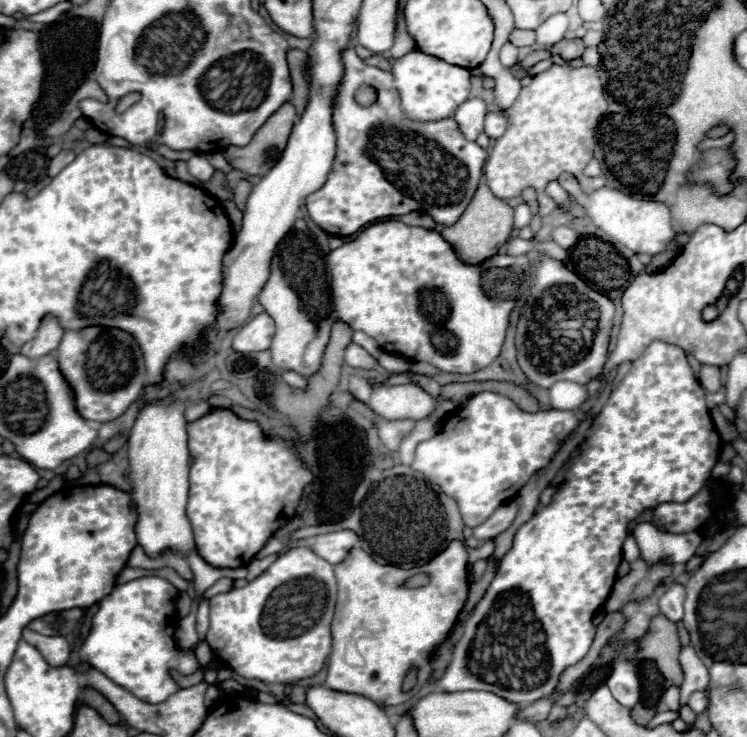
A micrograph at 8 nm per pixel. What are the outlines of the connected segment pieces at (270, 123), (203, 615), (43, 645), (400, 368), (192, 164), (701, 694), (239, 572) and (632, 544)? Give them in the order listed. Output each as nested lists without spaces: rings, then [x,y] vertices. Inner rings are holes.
[[[286,101],[276,113],[268,117],[268,121],[254,133],[252,141],[244,147],[226,147],[224,157],[230,161],[234,169],[240,169],[244,173],[248,171],[270,171],[280,155],[284,153],[284,147],[288,143],[290,131],[296,123],[298,115],[294,111],[294,105]]]
[[[206,599],[200,601],[200,605],[198,605],[198,625],[196,625],[196,629],[198,629],[200,639],[206,639],[206,631],[208,631],[208,601]]]
[[[24,629],[22,637],[44,655],[44,659],[46,659],[48,665],[60,667],[60,665],[68,663],[70,645],[68,645],[68,641],[64,637],[60,637],[60,635],[48,637],[48,635],[40,635],[40,633],[32,631],[32,629]]]
[[[383,352],[378,358],[379,364],[389,371],[404,373],[410,371],[411,362],[404,357],[392,353]]]
[[[194,153],[192,157],[190,157],[190,161],[188,161],[188,171],[190,171],[190,175],[194,175],[200,183],[204,183],[204,181],[208,181],[212,175],[214,175],[214,167],[210,165],[210,161],[202,155],[202,153]]]
[[[696,691],[696,693],[692,693],[692,695],[690,695],[688,705],[692,707],[692,711],[694,711],[694,713],[702,713],[702,711],[706,711],[706,707],[708,707],[706,691]]]
[[[190,551],[186,555],[186,561],[194,573],[194,589],[196,589],[196,599],[200,601],[202,599],[202,593],[204,589],[212,587],[218,579],[222,577],[238,577],[238,579],[244,579],[246,577],[246,567],[236,567],[236,569],[218,569],[218,567],[212,567],[208,565],[196,551]]]
[[[630,535],[630,537],[626,539],[626,543],[624,543],[624,559],[626,559],[626,561],[632,561],[632,559],[638,559],[638,557],[640,557],[640,549],[638,549],[634,537]]]

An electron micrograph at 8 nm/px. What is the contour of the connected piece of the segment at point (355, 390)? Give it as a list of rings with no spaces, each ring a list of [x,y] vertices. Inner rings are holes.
[[[352,375],[350,377],[350,391],[352,391],[352,395],[356,397],[356,399],[360,399],[360,401],[368,401],[368,395],[372,393],[372,387],[368,387],[368,381],[364,381],[362,377],[358,377],[358,375]]]

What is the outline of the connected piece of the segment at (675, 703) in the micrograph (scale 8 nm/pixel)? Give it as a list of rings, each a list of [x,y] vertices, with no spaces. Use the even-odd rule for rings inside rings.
[[[670,687],[670,689],[666,689],[662,701],[668,705],[670,711],[678,711],[678,709],[680,709],[680,689],[678,689],[678,687]]]

